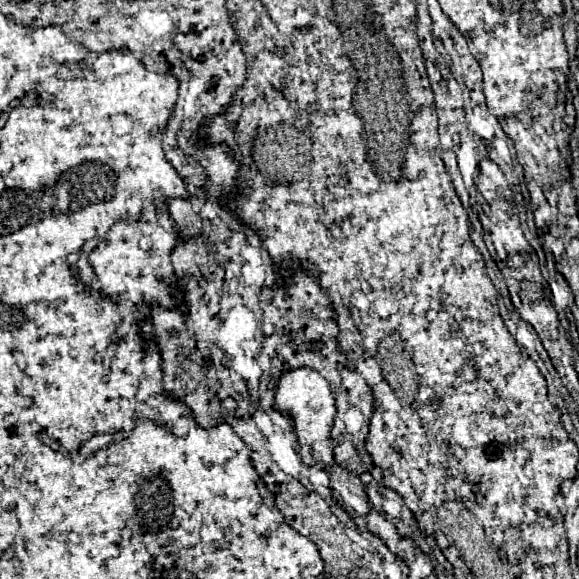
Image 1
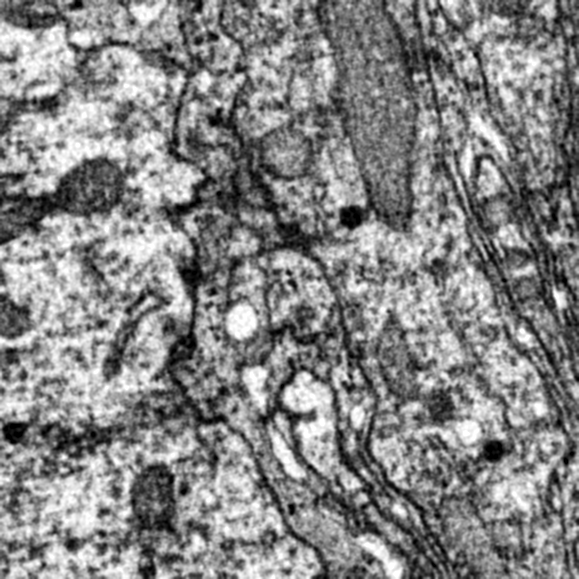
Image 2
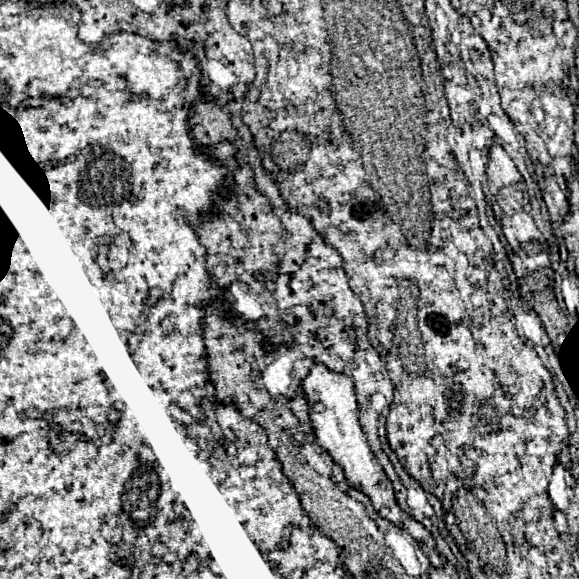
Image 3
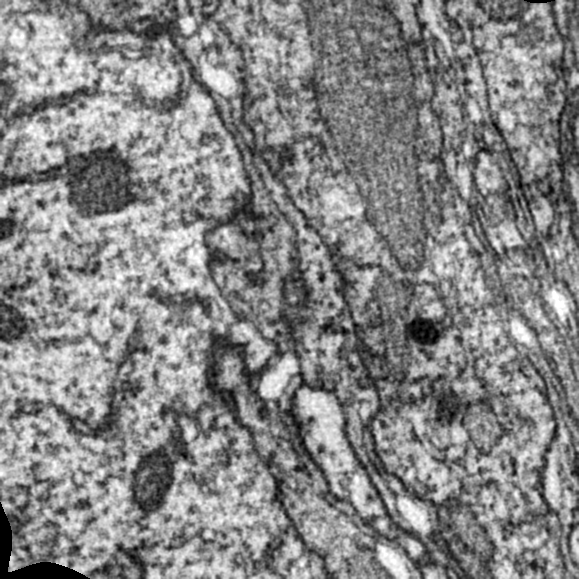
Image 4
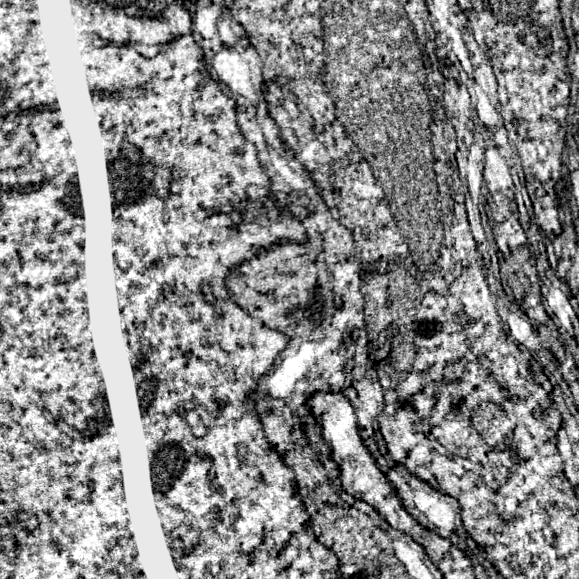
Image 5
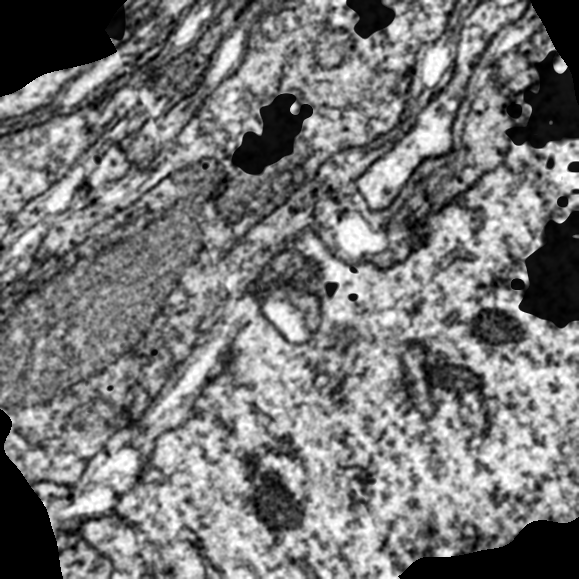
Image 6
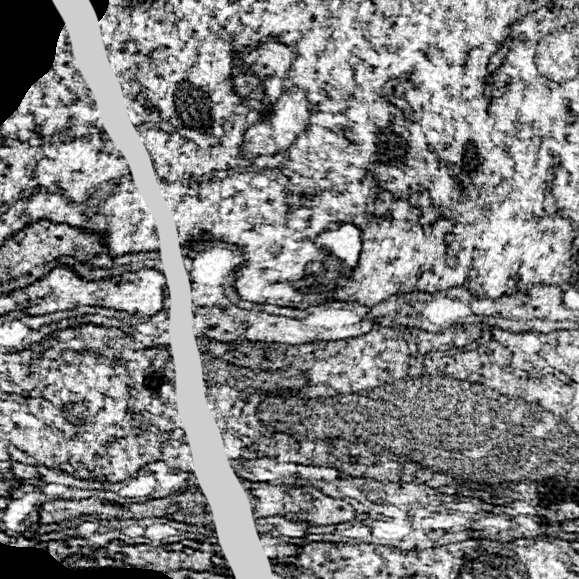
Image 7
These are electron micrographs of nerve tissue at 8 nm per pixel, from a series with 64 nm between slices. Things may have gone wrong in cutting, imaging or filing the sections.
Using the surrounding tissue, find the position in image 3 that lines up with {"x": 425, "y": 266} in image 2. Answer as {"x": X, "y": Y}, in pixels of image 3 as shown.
{"x": 438, "y": 257}

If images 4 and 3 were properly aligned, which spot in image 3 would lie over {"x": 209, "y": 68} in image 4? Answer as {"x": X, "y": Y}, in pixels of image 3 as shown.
{"x": 217, "y": 63}

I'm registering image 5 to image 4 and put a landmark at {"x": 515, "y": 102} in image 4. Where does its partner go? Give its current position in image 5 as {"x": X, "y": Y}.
{"x": 522, "y": 100}

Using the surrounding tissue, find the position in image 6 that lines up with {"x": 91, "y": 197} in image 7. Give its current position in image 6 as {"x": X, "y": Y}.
{"x": 480, "y": 208}

